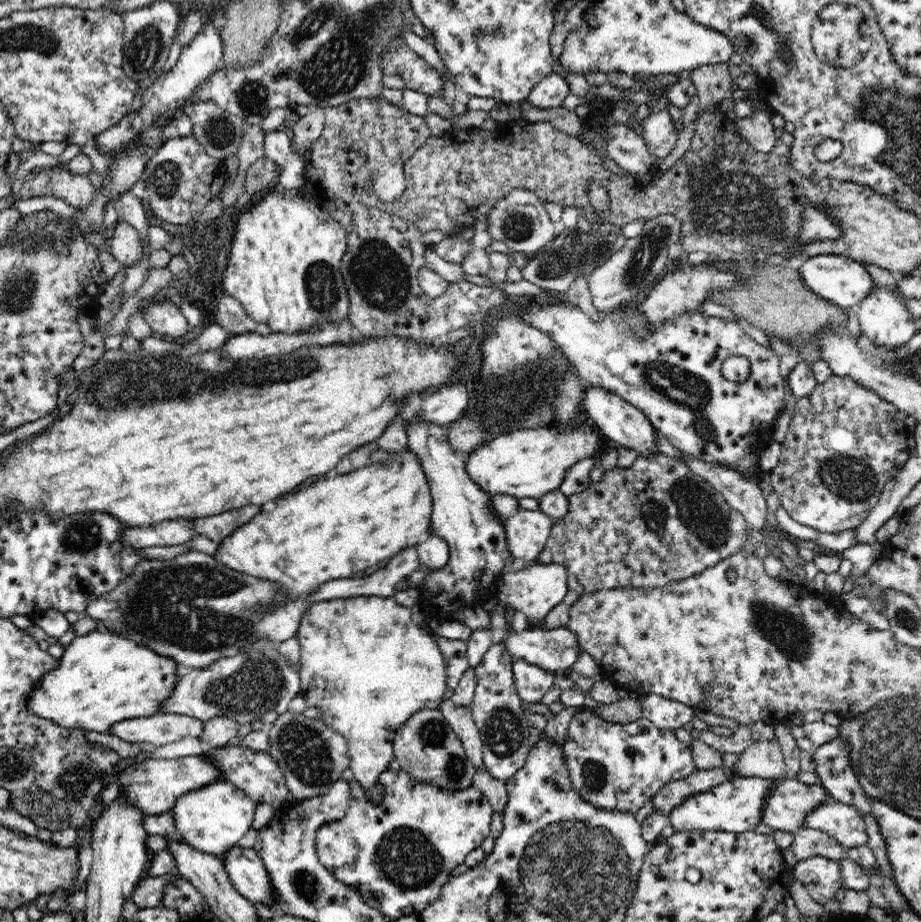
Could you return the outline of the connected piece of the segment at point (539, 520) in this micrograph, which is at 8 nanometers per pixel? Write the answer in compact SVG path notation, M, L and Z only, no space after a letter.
M521 508L504 520L514 570L522 570L536 563L550 536L552 523L553 519L540 510Z

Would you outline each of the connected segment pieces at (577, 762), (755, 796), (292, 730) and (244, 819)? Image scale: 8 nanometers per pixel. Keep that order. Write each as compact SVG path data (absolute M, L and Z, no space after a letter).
M584 706L572 716L561 747L574 792L587 804L611 811L636 813L667 782L696 770L691 748L678 740L673 730L654 726L644 717L629 723L613 722Z
M756 775L735 776L717 787L686 798L669 812L670 824L675 832L684 830L720 830L733 833L746 833L764 820L764 806L774 794L774 780L766 780Z
M286 713L266 728L269 736L267 753L273 756L292 796L297 800L322 796L341 774L349 768L350 758L346 739L331 732L322 719L306 717L303 713Z
M229 780L216 781L198 790L191 790L176 800L171 810L175 827L191 847L211 855L222 855L252 827L256 804Z

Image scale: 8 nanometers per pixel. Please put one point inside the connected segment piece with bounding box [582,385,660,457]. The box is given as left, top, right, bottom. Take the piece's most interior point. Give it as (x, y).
(622, 424)

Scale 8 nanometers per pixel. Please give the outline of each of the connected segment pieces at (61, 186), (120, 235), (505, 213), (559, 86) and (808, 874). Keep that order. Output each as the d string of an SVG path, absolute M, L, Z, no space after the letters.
M48 170L44 174L28 174L24 188L20 190L22 198L30 196L52 196L61 198L70 206L87 206L94 195L94 186L88 176Z
M119 219L107 237L108 251L122 266L131 267L142 258L143 242L140 233L128 225L128 222Z
M523 189L512 190L508 196L498 200L494 209L487 215L487 220L487 229L492 240L501 240L510 250L527 255L546 246L556 234L555 223L550 220L543 202L532 192Z
M552 72L534 85L532 92L525 98L525 102L530 107L542 108L542 110L554 108L561 106L568 93L569 86L566 79L560 74Z
M823 856L799 860L791 874L805 885L808 894L820 905L832 900L843 888L839 863Z

